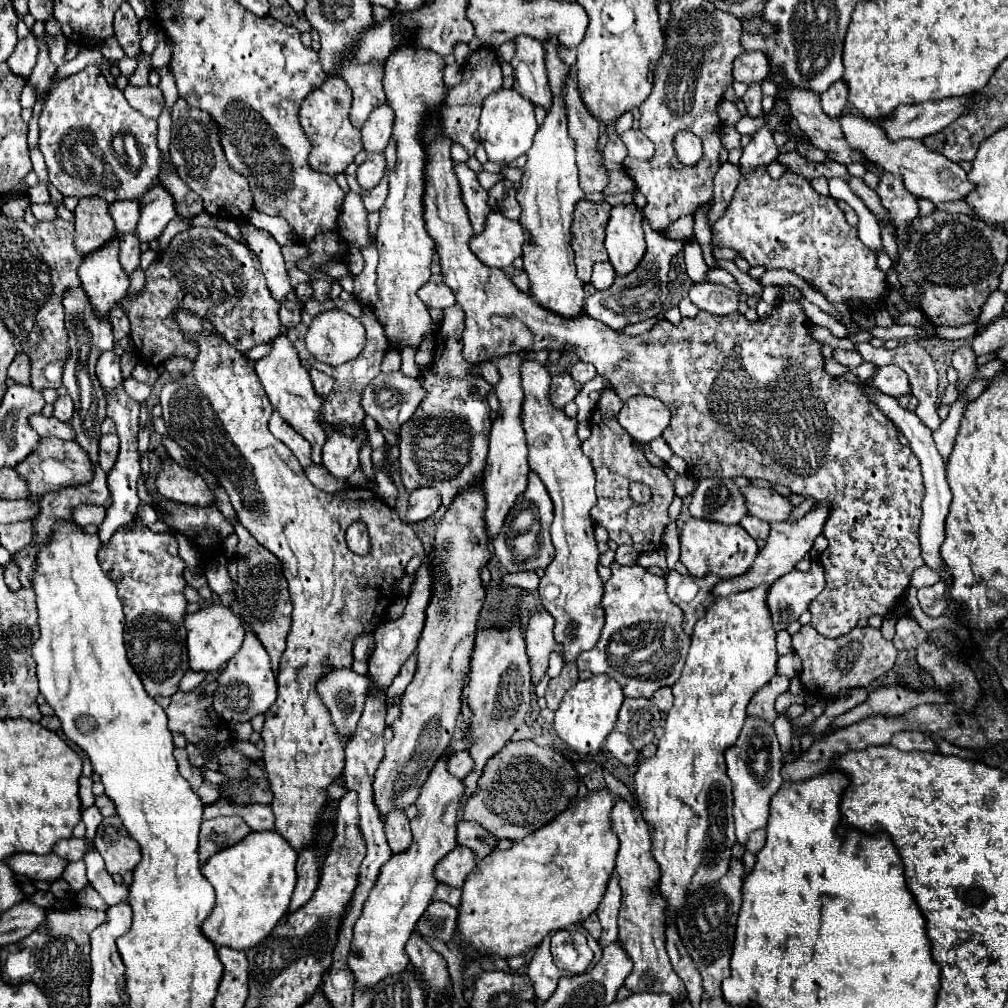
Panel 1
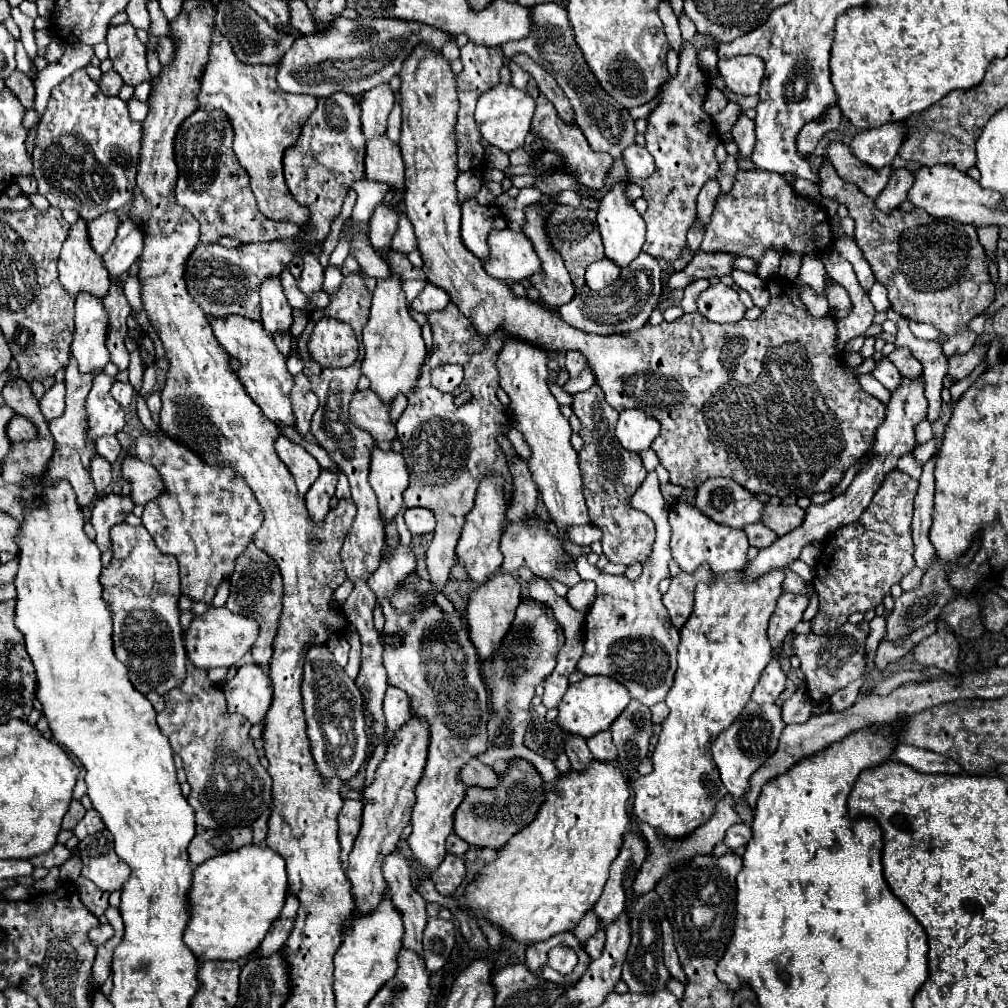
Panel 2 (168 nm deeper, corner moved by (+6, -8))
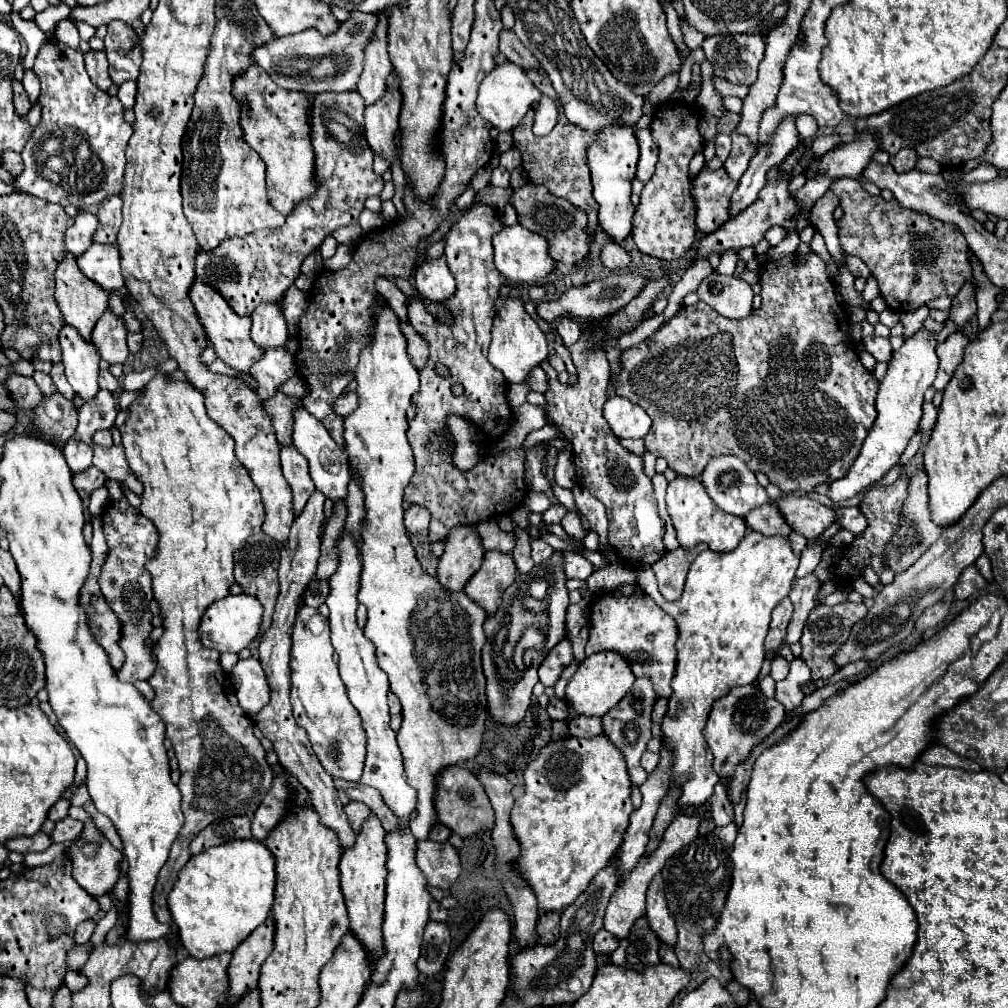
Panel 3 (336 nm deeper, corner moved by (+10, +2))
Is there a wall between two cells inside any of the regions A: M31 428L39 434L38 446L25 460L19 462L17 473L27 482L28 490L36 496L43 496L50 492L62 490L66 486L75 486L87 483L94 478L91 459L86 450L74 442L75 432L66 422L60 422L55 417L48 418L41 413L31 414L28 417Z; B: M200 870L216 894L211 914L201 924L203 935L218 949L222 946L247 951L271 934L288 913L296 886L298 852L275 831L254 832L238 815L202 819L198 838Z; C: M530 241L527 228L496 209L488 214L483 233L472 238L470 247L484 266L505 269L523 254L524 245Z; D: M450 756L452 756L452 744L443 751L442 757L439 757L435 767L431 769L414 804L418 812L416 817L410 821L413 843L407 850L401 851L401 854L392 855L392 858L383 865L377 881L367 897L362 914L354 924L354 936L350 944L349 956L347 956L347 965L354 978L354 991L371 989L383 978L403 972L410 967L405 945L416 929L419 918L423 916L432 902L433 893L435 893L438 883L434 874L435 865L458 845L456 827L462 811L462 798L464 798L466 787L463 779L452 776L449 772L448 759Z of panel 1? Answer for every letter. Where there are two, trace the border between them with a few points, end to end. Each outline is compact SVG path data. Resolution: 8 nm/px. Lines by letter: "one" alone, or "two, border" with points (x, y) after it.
A: two, border (40, 437), (53, 436), (73, 440)
B: two, border (251, 830), (236, 843), (221, 849), (200, 865)
C: one
D: one

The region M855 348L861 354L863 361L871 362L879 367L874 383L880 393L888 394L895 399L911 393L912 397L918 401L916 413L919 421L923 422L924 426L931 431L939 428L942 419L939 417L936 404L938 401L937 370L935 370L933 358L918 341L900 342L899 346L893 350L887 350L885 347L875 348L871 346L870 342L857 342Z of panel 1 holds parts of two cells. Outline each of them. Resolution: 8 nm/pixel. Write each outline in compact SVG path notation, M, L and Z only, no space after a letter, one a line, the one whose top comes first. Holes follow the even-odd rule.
M918 341L900 342L899 346L893 348L893 350L887 350L885 347L875 348L871 346L870 342L857 342L855 343L855 348L861 354L863 361L871 362L871 364L877 367L896 365L902 368L907 373L909 379L910 393L918 401L916 413L919 421L923 422L924 426L927 426L927 429L931 429L931 431L939 428L942 424L942 419L939 417L936 404L938 401L937 370L935 370L933 358L925 348L921 347Z
M896 365L880 366L874 383L880 393L895 399L911 392L907 373Z

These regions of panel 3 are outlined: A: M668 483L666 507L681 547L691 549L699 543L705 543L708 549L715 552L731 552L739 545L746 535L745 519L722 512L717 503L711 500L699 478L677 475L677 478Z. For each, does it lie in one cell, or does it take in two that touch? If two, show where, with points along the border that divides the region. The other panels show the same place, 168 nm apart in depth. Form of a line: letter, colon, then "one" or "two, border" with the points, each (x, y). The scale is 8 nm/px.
A: one

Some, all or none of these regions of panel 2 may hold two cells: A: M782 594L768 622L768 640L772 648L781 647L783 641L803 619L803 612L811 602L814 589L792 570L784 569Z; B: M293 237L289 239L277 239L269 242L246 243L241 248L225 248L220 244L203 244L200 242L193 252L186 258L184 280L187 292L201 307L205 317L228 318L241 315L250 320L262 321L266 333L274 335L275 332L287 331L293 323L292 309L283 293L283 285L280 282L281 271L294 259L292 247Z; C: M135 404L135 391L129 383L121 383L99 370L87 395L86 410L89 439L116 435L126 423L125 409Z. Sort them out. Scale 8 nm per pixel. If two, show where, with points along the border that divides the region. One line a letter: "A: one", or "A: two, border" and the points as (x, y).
A: two, border (807, 587), (802, 593), (782, 591)
B: two, border (279, 278), (276, 276), (267, 277), (258, 287), (260, 320)
C: two, border (116, 381), (110, 387), (109, 393), (125, 408)

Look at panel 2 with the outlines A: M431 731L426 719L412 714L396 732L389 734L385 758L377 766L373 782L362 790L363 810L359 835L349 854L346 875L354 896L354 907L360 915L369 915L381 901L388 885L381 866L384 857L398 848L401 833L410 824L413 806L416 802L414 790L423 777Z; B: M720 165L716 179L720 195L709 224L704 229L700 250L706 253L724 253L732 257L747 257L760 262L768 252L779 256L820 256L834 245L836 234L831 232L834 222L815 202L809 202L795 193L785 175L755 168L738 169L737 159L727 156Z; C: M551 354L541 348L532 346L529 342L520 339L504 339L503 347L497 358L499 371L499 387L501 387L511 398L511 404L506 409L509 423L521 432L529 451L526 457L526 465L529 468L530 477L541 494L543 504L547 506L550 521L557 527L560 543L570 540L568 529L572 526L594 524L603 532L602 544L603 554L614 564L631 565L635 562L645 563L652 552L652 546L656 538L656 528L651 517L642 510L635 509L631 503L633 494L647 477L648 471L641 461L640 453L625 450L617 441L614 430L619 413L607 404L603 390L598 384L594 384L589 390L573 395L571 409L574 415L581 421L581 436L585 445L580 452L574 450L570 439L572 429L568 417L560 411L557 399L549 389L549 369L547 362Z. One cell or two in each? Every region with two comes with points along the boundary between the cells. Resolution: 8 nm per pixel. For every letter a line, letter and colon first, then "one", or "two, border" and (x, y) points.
A: one
B: two, border (737, 168), (734, 182), (730, 189), (726, 193), (720, 194)
C: two, border (578, 452), (578, 462), (582, 477), (582, 493), (590, 522)

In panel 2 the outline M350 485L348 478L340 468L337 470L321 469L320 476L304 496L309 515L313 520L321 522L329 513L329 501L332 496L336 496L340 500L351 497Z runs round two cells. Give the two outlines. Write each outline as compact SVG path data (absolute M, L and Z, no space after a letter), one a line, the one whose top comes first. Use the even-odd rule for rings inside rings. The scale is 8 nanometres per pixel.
M340 468L337 470L321 469L320 476L305 494L305 503L313 520L321 522L329 513L329 501L335 495L335 486L339 482L339 472L341 472Z
M341 470L339 472L339 482L337 482L337 486L335 486L335 495L338 499L342 500L342 498L349 498L351 490L348 478L345 476L345 473Z

